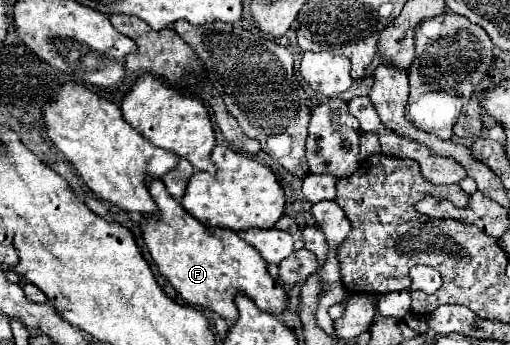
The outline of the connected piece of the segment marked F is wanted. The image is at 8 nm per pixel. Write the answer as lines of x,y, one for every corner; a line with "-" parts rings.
150,178
148,182
150,196
158,206
158,216
142,216
140,230
142,238
150,250
152,262
158,272
170,280
174,290
194,306
208,308
220,314
224,320
234,322
238,310
234,306
236,292
246,294
256,302
260,310
282,314
286,308
286,292
276,280
268,274
264,258
240,238
238,232
228,228
210,228
190,216
178,200
174,200
162,180

